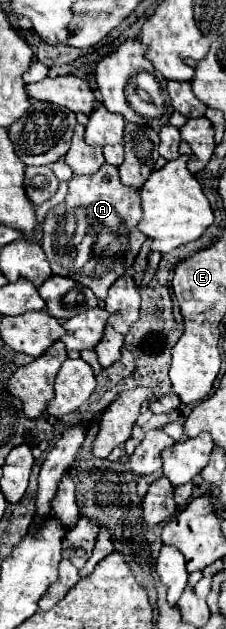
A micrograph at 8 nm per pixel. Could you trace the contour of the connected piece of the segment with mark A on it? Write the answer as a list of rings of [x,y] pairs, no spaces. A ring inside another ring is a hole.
[[[103,163],[101,169],[93,175],[71,177],[65,201],[47,211],[41,247],[55,275],[71,277],[73,281],[87,285],[97,295],[97,299],[105,299],[107,289],[133,265],[143,241],[147,239],[137,229],[139,219],[139,193],[135,189],[127,189],[127,185],[119,181],[117,167]],[[87,233],[97,235],[97,245],[95,251],[81,253],[77,251],[77,243],[81,243]],[[79,255],[83,259],[83,265],[77,263]]]

